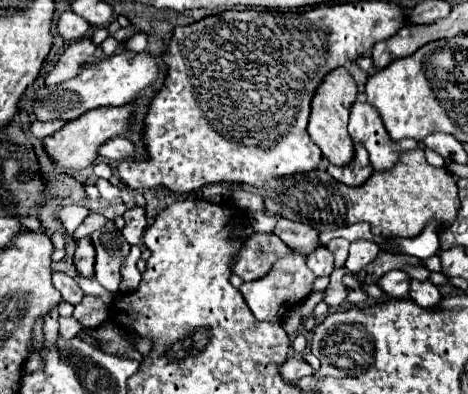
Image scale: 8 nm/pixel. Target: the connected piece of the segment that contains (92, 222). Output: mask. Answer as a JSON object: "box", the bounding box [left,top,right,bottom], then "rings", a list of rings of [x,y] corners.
{"box":[70,212,106,240],"rings":[[[90,212],[90,214],[84,218],[84,222],[70,234],[70,238],[72,238],[72,240],[78,240],[78,238],[82,238],[82,236],[90,236],[94,230],[98,230],[100,226],[104,226],[104,222],[106,222],[104,216]]]}

